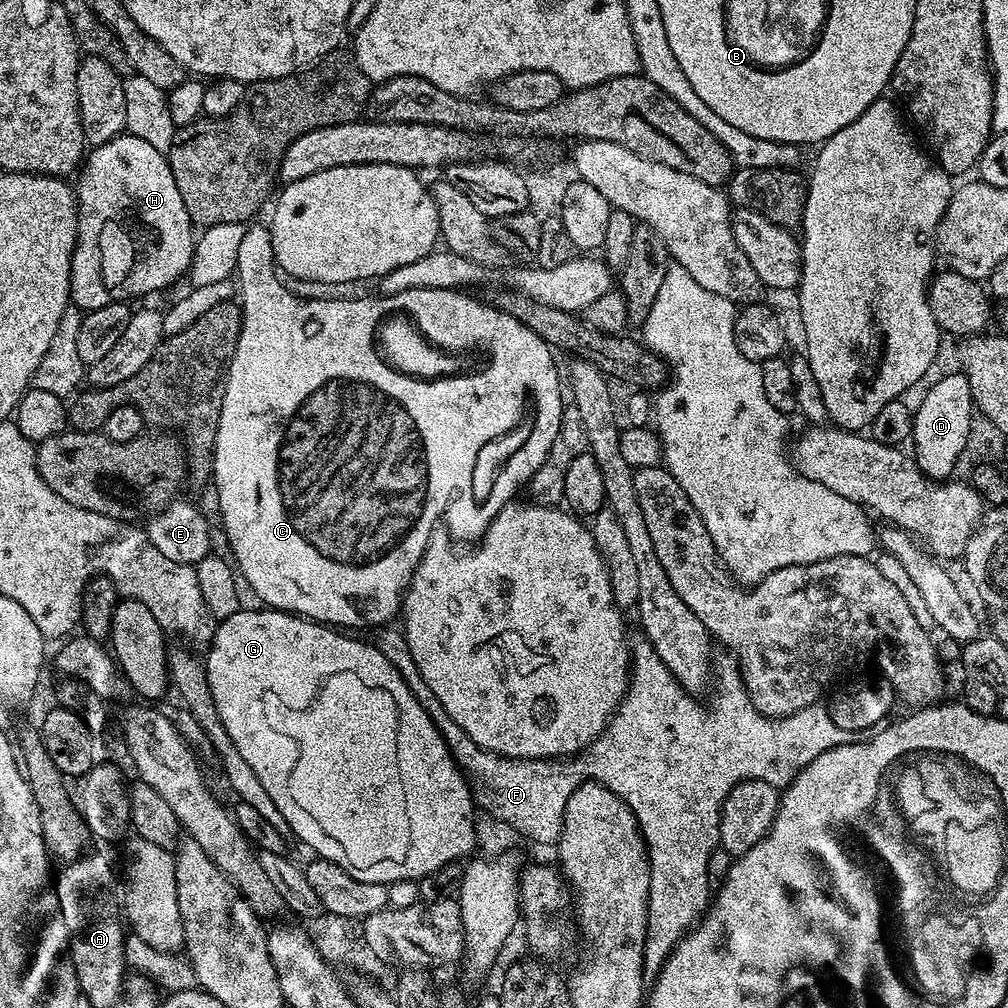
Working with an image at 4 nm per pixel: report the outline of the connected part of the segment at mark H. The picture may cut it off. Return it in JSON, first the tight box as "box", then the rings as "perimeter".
{"box":[70,134,197,312],"perimeter":[[[131,134],[115,136],[110,142],[97,144],[87,153],[82,167],[79,169],[80,185],[75,185],[76,193],[76,217],[78,218],[78,230],[76,231],[76,249],[72,255],[72,273],[70,274],[70,300],[75,307],[89,312],[98,310],[98,306],[107,304],[119,304],[129,302],[136,297],[151,297],[151,292],[160,292],[168,288],[180,275],[182,277],[189,271],[192,262],[192,254],[195,250],[197,237],[194,233],[194,225],[190,214],[186,214],[186,202],[182,202],[182,194],[178,190],[178,182],[174,178],[172,168],[168,164],[168,157],[163,152],[154,150],[150,142],[142,142],[142,138]]]}

